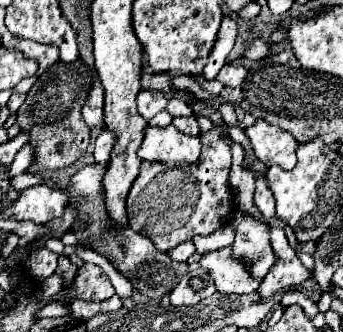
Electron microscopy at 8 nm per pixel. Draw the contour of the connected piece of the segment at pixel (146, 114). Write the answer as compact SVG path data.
M140 90L140 94L136 96L136 102L138 102L138 114L144 120L150 120L154 114L158 114L166 108L168 98L154 90Z

